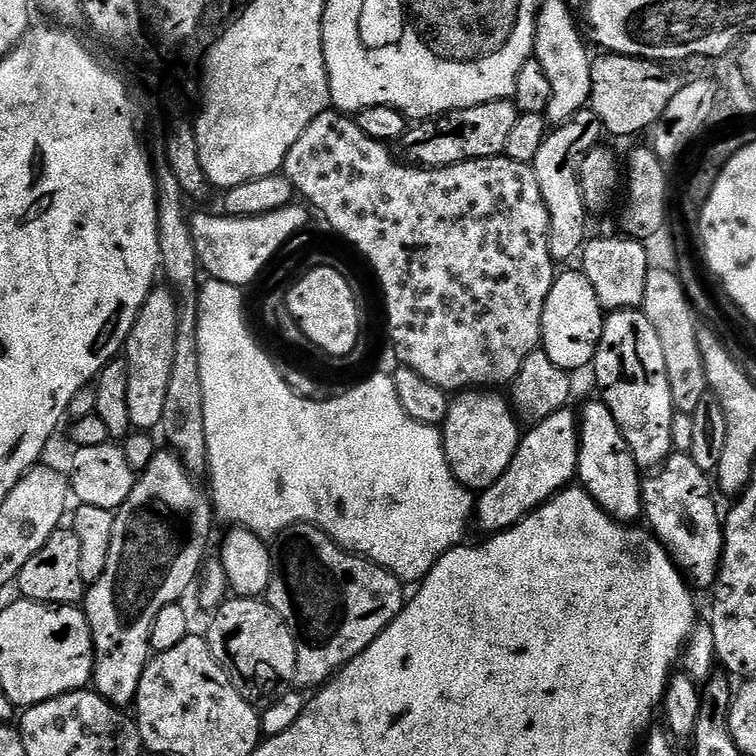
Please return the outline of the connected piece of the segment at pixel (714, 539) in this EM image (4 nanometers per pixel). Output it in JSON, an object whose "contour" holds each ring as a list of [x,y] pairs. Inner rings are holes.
{"contour":[[[684,450],[673,451],[659,468],[645,475],[642,480],[643,519],[648,520],[647,527],[652,535],[667,548],[669,556],[684,573],[689,585],[696,590],[711,589],[715,585],[720,574],[720,559],[724,557],[722,512],[716,509],[712,488],[714,492],[714,484],[709,473],[704,472],[702,466],[698,466],[698,462],[694,462],[694,458]]]}

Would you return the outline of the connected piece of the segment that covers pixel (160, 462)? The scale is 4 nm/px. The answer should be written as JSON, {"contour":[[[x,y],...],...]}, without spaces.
{"contour":[[[171,450],[157,451],[147,472],[139,473],[130,498],[116,509],[114,538],[110,538],[110,558],[106,570],[96,584],[87,589],[82,601],[82,611],[92,631],[92,684],[99,696],[117,706],[128,706],[138,694],[138,682],[153,655],[150,630],[162,606],[170,606],[185,598],[184,591],[197,583],[205,563],[204,551],[212,536],[214,509],[209,493],[196,485],[197,477],[185,468],[180,457]]]}

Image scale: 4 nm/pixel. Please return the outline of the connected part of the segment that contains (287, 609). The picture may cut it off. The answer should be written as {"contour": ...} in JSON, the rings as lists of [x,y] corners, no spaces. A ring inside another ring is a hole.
{"contour":[[[295,524],[275,537],[272,550],[272,577],[266,602],[286,622],[296,639],[296,682],[300,690],[319,689],[341,668],[358,658],[394,622],[406,603],[405,585],[392,572],[365,560],[363,556],[335,544],[321,528],[313,524]]]}

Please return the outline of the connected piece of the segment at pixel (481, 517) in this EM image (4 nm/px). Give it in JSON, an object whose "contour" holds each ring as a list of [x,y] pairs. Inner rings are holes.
{"contour":[[[571,407],[550,414],[541,424],[533,424],[521,435],[520,445],[502,478],[483,489],[474,500],[474,520],[484,534],[505,532],[519,520],[525,520],[558,492],[563,492],[577,479],[580,453],[580,426]]]}

